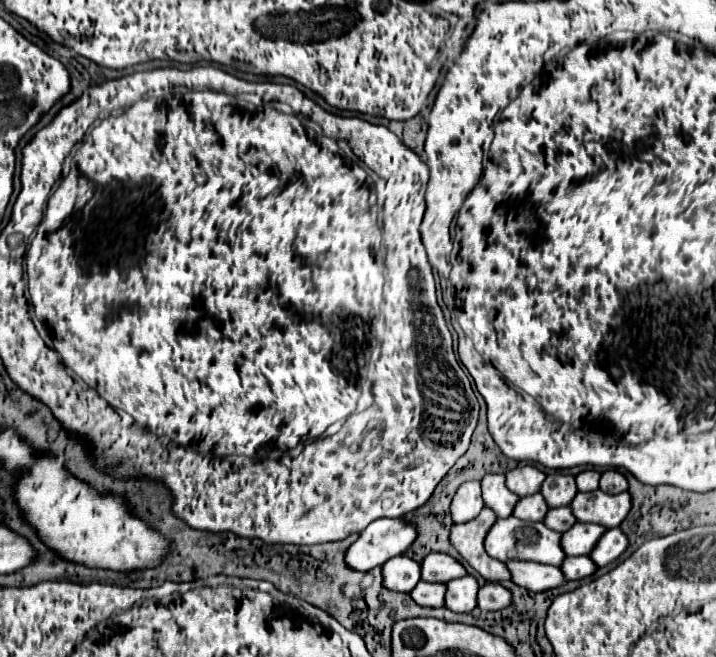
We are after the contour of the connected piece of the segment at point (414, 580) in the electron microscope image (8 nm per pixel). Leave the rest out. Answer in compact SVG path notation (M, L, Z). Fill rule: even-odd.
M394 556L382 566L384 586L398 592L412 592L420 582L420 564L408 556Z

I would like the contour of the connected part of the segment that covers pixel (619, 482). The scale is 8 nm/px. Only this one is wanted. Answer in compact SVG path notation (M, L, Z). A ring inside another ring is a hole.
M606 470L600 478L600 490L608 492L608 494L620 494L628 490L628 480L624 474L620 474L618 470Z

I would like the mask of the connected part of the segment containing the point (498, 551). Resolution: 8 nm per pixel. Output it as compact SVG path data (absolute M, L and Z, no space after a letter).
M498 518L496 524L488 532L488 540L484 544L492 558L502 562L508 560L532 560L542 564L560 566L566 560L566 552L562 548L562 534L550 530L544 522L524 522L520 518Z

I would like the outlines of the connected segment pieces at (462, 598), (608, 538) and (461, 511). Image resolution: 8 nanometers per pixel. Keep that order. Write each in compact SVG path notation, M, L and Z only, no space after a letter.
M474 576L450 580L446 586L446 608L450 608L452 612L472 612L476 608L476 594L480 586Z
M612 528L600 538L590 556L592 560L596 560L598 566L606 566L618 560L626 552L626 548L628 548L628 536L620 528Z
M466 482L458 488L452 500L452 520L456 524L474 520L482 508L484 508L484 500L482 500L480 482Z

